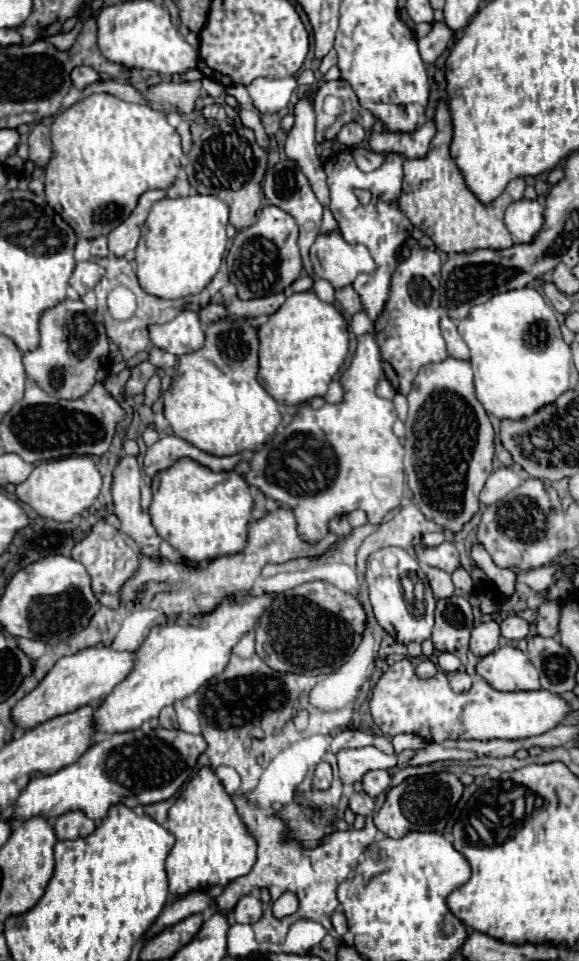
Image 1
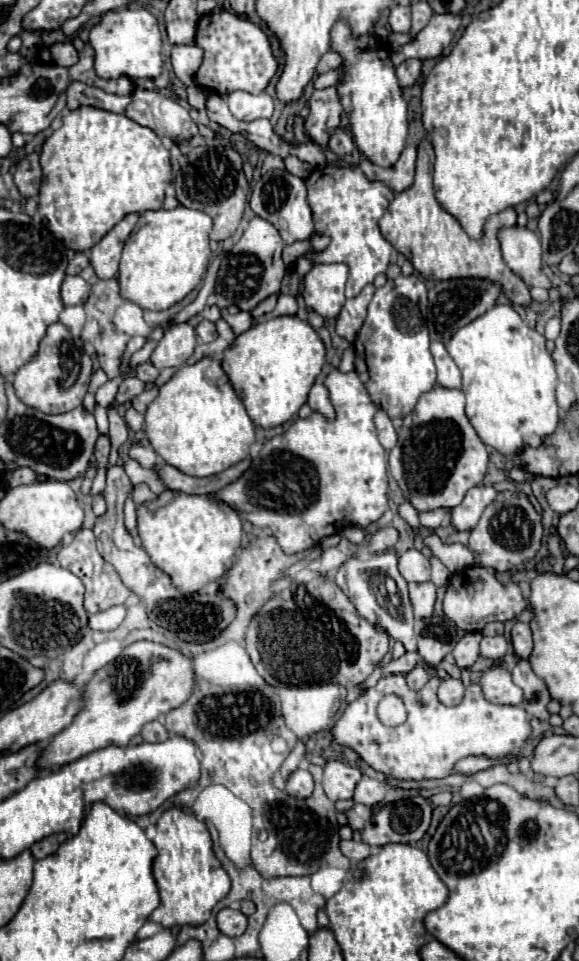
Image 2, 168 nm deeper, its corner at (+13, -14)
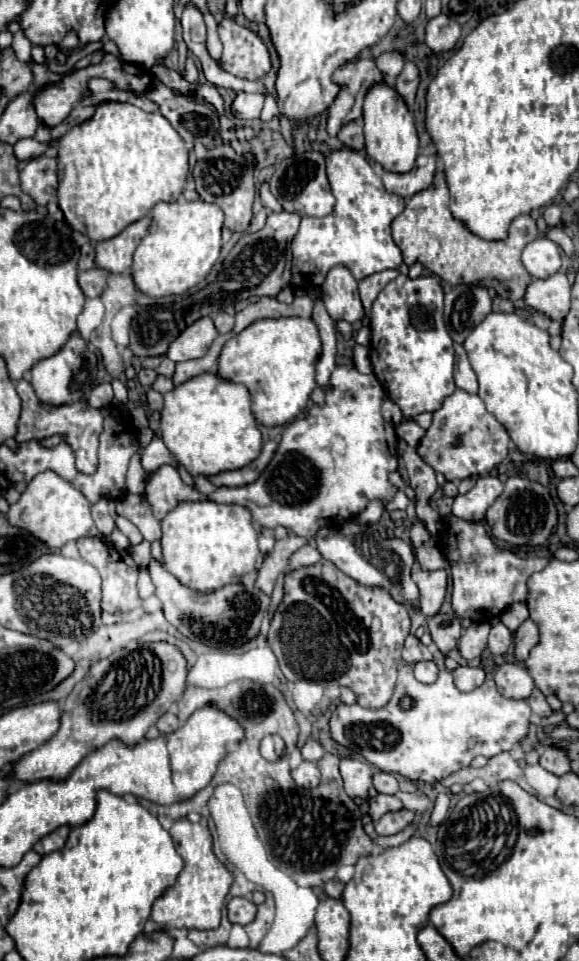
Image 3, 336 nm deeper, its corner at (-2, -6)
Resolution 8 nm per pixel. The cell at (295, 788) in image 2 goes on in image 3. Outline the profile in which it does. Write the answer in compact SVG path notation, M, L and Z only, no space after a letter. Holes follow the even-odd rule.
M305 760L295 770L291 770L291 776L293 776L295 784L301 788L315 788L319 784L319 778L321 778L317 764L305 762Z

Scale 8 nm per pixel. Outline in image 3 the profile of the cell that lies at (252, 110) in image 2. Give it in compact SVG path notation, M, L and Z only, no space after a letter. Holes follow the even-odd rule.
M237 92L235 100L231 102L231 112L235 118L249 120L249 118L259 118L263 108L263 96L261 94L247 94L247 92Z

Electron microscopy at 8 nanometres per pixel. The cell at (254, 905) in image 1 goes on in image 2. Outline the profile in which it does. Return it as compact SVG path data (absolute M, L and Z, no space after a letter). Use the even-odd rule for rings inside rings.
M224 908L218 912L218 928L222 934L230 936L230 938L236 938L236 936L242 936L244 934L244 928L248 926L248 918L238 912L238 910L232 910L232 908Z

